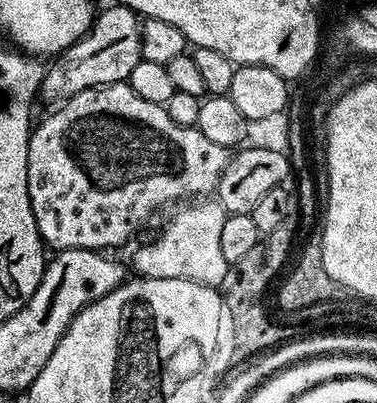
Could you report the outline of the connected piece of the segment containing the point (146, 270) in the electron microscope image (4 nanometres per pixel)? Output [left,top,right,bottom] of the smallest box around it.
[131,200,230,287]

